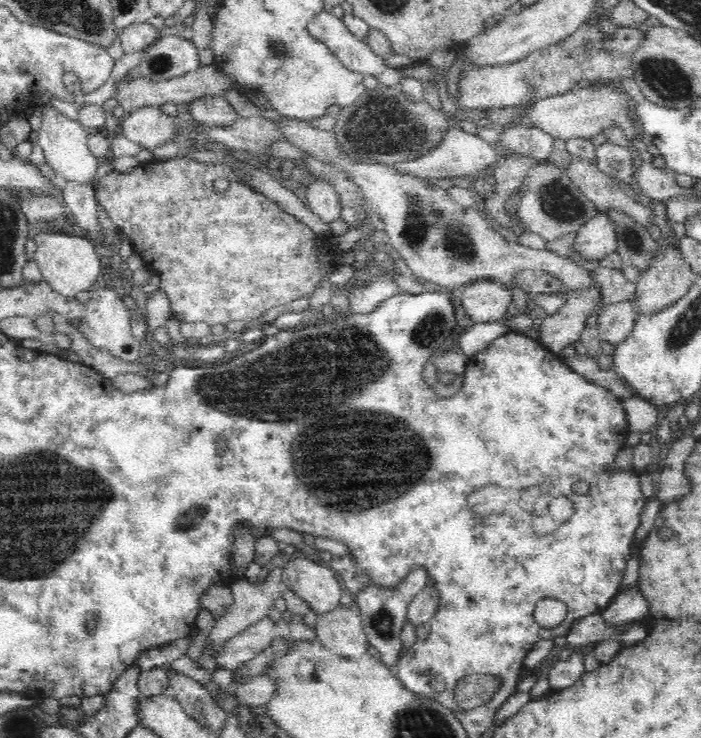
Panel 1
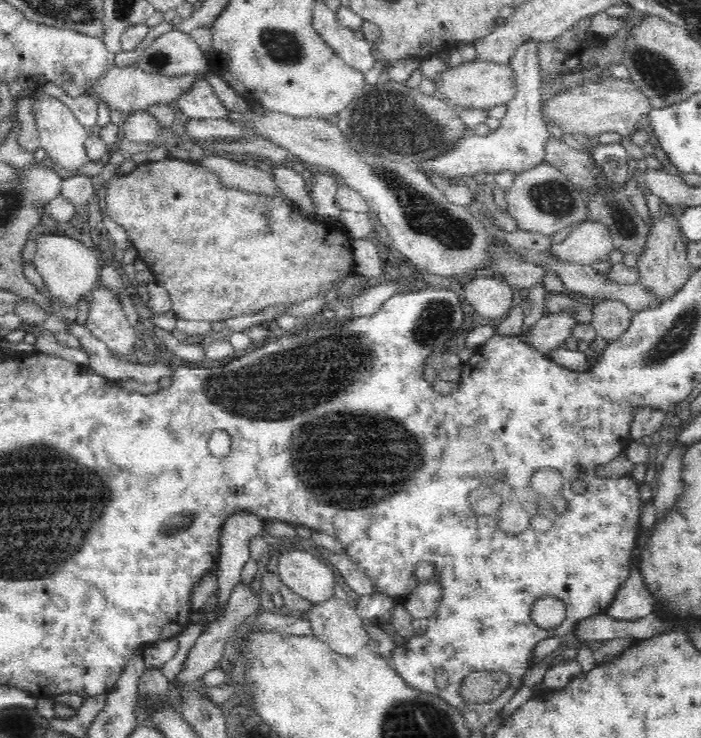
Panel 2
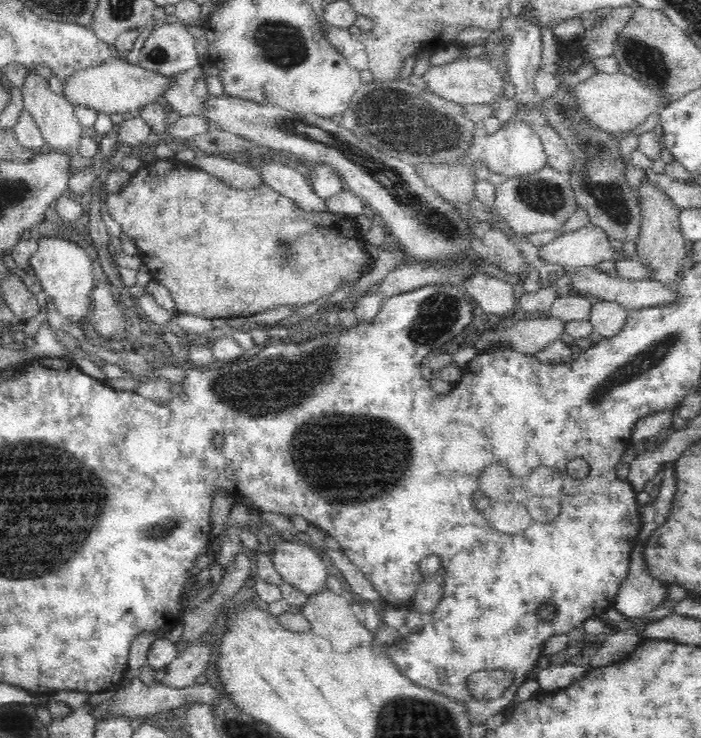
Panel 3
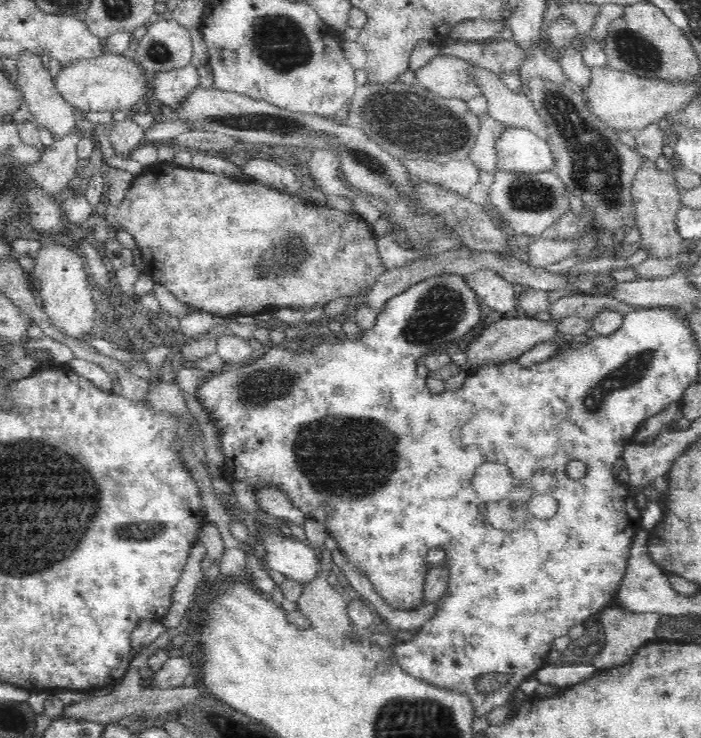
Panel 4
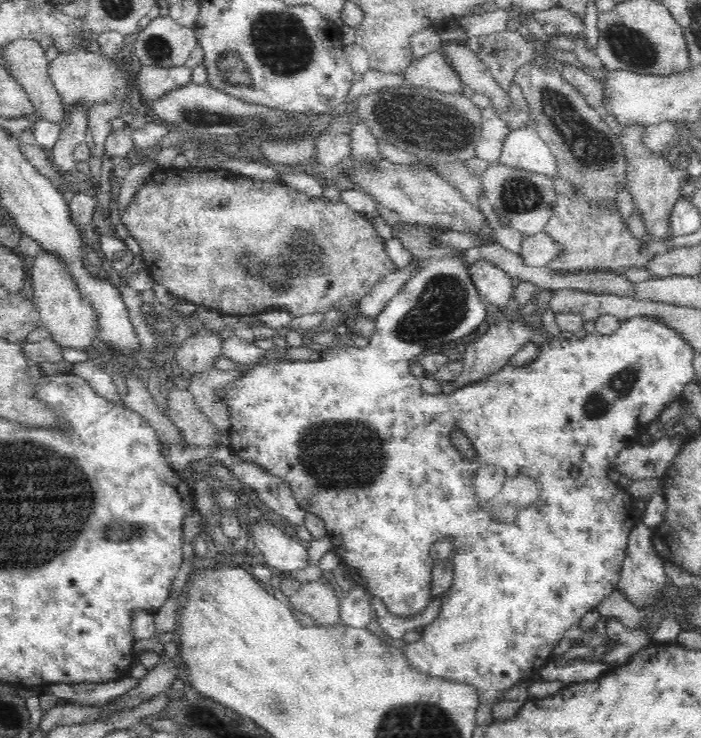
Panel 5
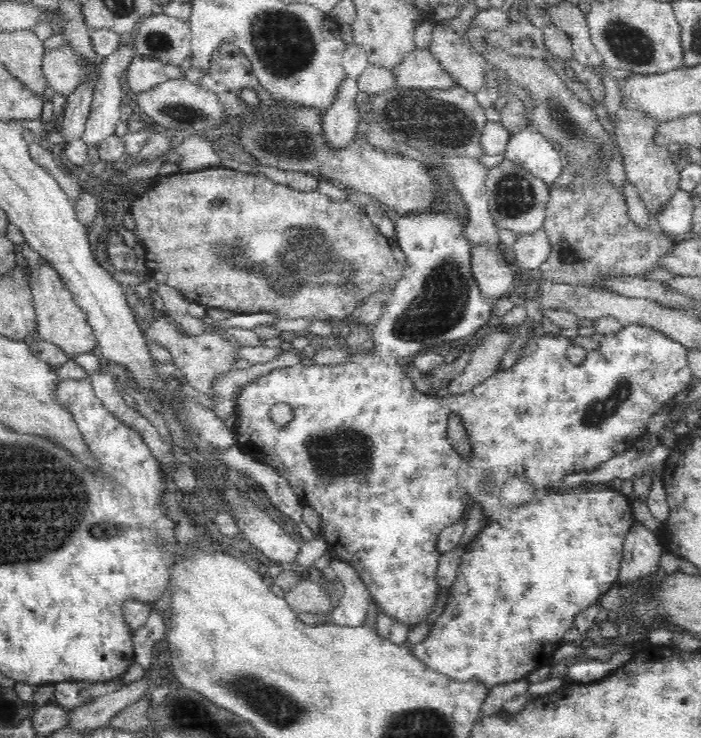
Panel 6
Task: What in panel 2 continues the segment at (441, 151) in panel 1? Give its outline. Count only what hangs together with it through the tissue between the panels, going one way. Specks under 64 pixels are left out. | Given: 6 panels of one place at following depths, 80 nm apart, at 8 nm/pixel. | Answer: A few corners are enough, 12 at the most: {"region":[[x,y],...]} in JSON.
{"region":[[539,44],[510,62],[518,92],[500,128],[467,132],[426,176],[524,172],[546,161]]}

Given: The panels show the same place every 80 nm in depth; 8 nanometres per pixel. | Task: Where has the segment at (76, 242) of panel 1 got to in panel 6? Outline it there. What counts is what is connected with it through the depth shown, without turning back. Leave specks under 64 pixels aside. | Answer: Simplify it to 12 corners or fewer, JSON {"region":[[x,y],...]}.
{"region":[[55,268],[29,275],[37,332],[67,356],[97,340]]}

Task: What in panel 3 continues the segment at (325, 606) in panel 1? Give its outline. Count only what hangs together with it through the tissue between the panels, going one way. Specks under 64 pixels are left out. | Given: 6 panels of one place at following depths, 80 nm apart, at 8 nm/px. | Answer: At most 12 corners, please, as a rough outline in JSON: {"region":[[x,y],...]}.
{"region":[[290,537],[272,559],[283,582],[308,598],[328,589],[331,565]]}

